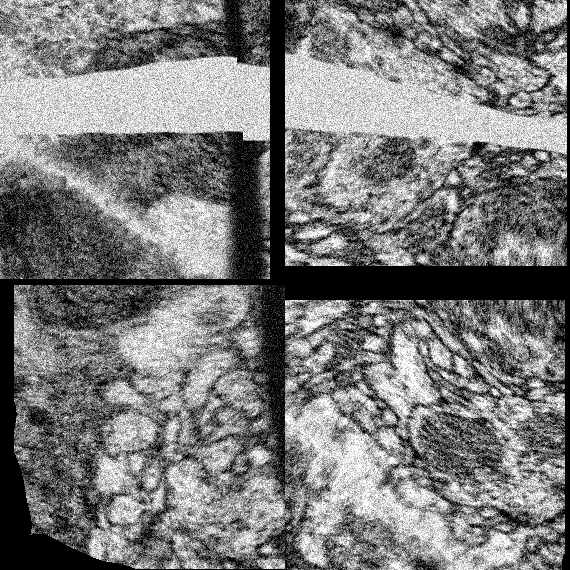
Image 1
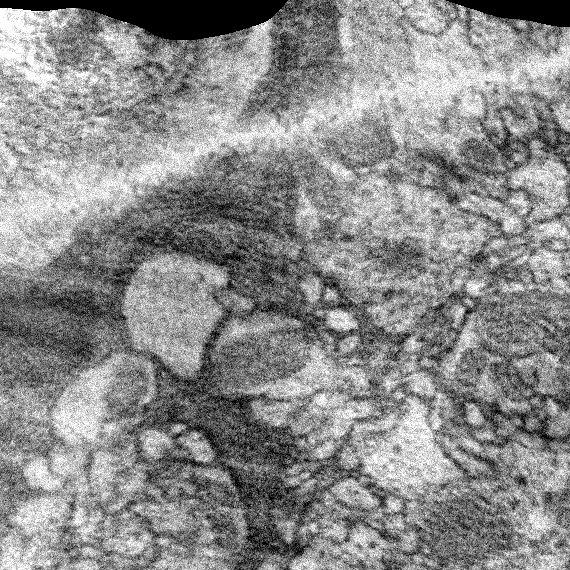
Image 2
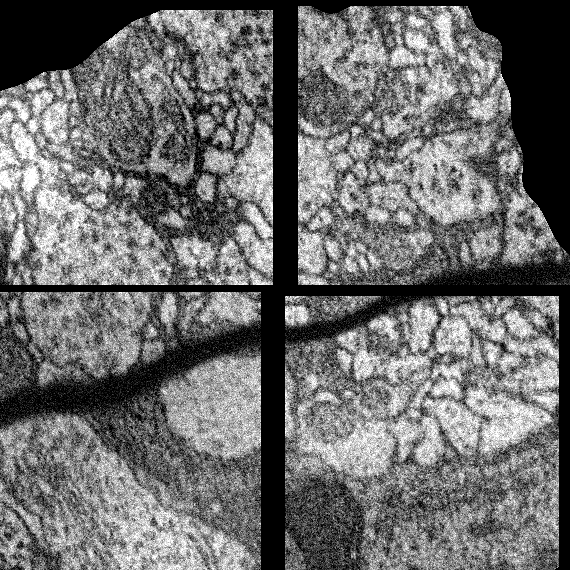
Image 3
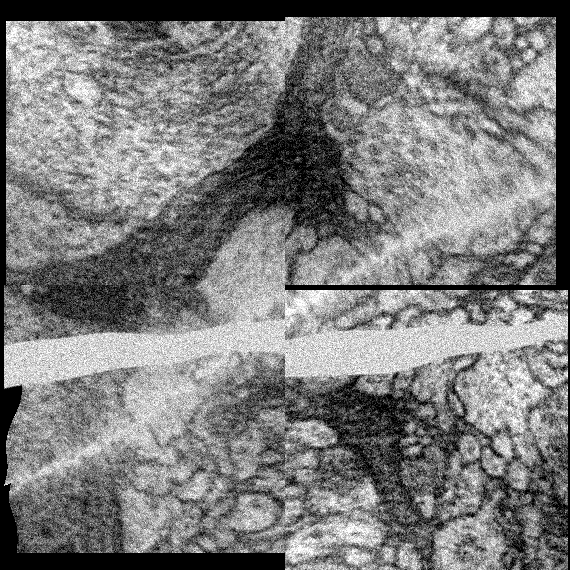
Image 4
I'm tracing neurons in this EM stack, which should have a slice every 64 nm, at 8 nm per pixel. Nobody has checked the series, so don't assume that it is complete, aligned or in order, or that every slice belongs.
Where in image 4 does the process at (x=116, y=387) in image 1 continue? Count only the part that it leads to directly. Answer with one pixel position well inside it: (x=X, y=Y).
(x=140, y=440)

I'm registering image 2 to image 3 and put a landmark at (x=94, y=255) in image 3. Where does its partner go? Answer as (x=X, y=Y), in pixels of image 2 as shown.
(x=421, y=254)

